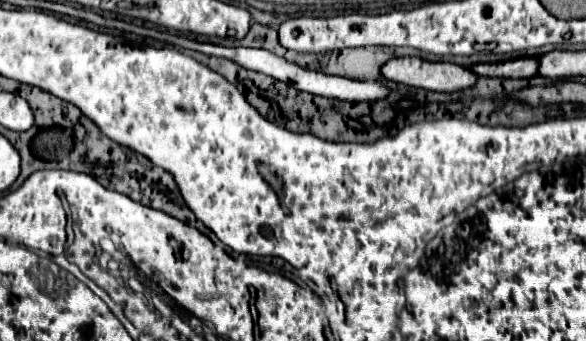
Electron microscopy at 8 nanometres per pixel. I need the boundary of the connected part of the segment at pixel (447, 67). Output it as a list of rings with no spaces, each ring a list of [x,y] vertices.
[[[416,56],[392,58],[382,66],[382,76],[392,82],[402,82],[432,92],[460,92],[472,88],[478,78],[470,68],[450,62],[426,62]]]

